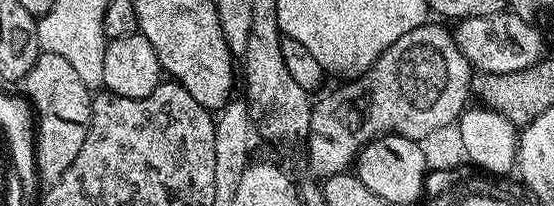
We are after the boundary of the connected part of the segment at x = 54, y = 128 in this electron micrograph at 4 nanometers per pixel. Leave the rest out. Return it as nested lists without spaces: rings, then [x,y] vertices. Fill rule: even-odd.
[[[42,51],[33,60],[32,69],[20,80],[20,87],[36,116],[36,175],[49,185],[68,173],[68,165],[76,161],[76,153],[80,153],[80,145],[88,137],[92,91],[80,81],[76,69],[57,53]]]

